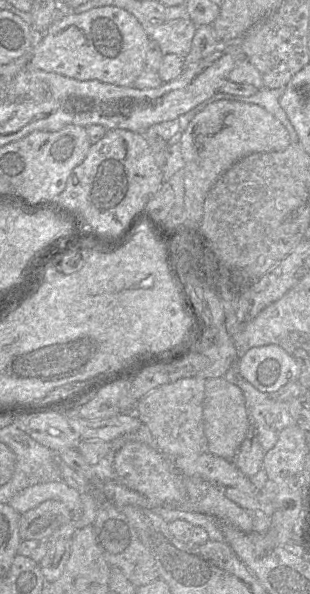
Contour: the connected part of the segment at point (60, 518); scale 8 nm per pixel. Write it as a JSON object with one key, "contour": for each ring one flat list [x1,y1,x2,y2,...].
{"contour":[[47,500,21,515,22,540,41,541,71,520,71,511,64,502]]}

